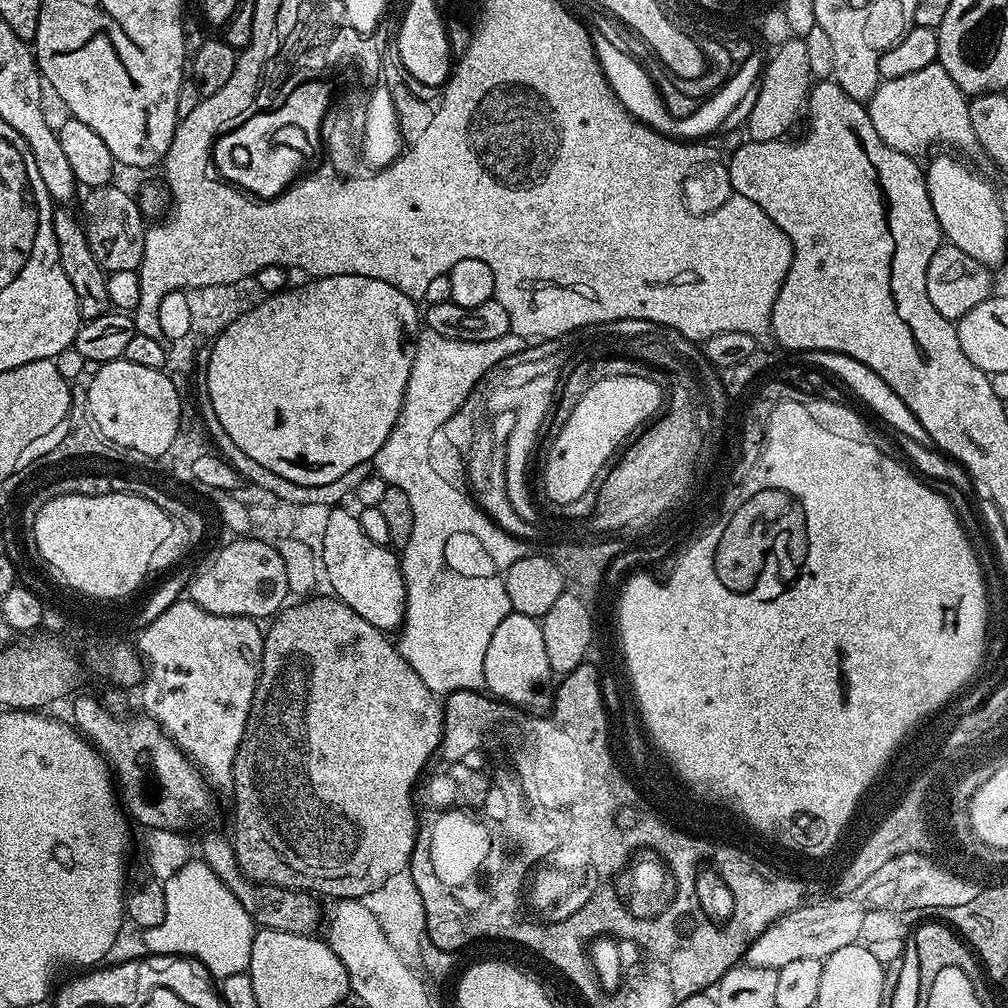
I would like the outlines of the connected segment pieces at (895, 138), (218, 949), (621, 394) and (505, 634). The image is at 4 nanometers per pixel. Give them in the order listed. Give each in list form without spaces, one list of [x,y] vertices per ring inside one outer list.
[[[940,63],[913,68],[913,72],[881,79],[876,92],[866,102],[868,117],[874,130],[878,130],[878,138],[882,138],[886,146],[913,158],[927,157],[935,144],[945,144],[948,147],[945,149],[972,156],[971,163],[981,173],[993,171],[992,161],[981,152],[978,138],[974,138],[974,126],[970,126],[969,97]]]
[[[190,858],[178,874],[163,881],[166,914],[158,926],[143,933],[149,953],[191,958],[212,978],[248,971],[250,950],[258,931],[242,902],[199,858]]]
[[[651,375],[646,376],[615,376],[605,380],[593,379],[589,383],[586,394],[582,394],[578,406],[570,413],[570,418],[566,418],[566,426],[562,426],[562,434],[554,442],[550,454],[544,463],[542,479],[544,479],[544,492],[553,500],[556,506],[564,503],[574,502],[581,497],[590,487],[590,482],[597,476],[598,470],[606,465],[607,459],[611,455],[620,451],[622,442],[634,430],[639,430],[642,422],[646,422],[651,416],[657,415],[661,411],[660,403],[666,396],[660,393],[660,384],[652,380]]]
[[[512,611],[509,616],[502,618],[502,622],[498,622],[498,630],[494,630],[490,646],[486,646],[484,688],[508,706],[517,704],[520,708],[532,708],[535,704],[549,703],[552,679],[554,673],[550,658],[546,658],[546,642],[542,642],[540,620]]]

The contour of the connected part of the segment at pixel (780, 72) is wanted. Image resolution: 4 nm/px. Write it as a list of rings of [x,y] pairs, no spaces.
[[[803,38],[788,39],[772,54],[773,56],[763,65],[758,87],[750,100],[752,109],[748,112],[748,140],[770,142],[785,139],[791,133],[788,131],[791,130],[792,123],[805,111],[808,93],[812,91],[814,77]]]

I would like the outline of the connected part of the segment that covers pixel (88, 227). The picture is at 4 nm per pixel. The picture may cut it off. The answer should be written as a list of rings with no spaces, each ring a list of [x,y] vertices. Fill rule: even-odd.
[[[115,183],[103,184],[97,188],[87,189],[84,196],[82,223],[84,233],[90,242],[94,258],[104,267],[104,271],[137,270],[142,262],[146,217],[136,202],[136,197],[124,188],[116,188]]]

